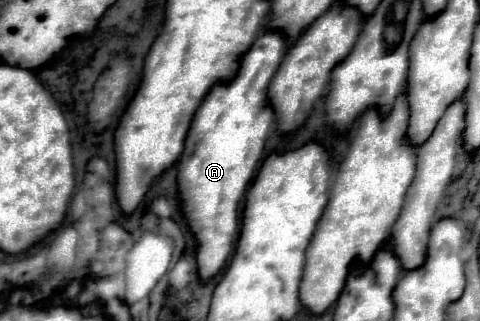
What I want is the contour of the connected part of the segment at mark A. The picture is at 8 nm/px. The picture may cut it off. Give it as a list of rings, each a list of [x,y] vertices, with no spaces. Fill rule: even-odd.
[[[268,30],[242,56],[240,70],[230,84],[216,84],[200,104],[186,148],[178,164],[178,190],[182,212],[196,238],[196,264],[202,282],[210,282],[232,252],[238,232],[238,202],[244,196],[262,160],[264,142],[274,124],[274,112],[268,104],[268,84],[286,54],[286,40],[280,32]]]

